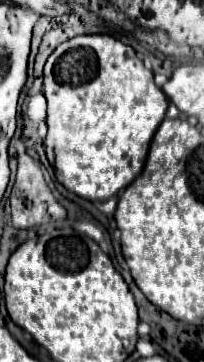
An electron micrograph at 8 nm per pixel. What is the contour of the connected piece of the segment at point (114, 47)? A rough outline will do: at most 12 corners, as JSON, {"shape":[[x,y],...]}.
{"shape":[[62,42],[46,156],[98,202],[144,168],[168,98],[130,46]]}

